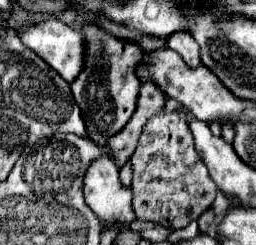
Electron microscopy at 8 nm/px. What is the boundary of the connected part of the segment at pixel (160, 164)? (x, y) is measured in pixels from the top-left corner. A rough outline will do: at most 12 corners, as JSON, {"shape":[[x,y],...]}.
{"shape":[[188,112],[148,120],[132,154],[140,220],[184,228],[218,192]]}

